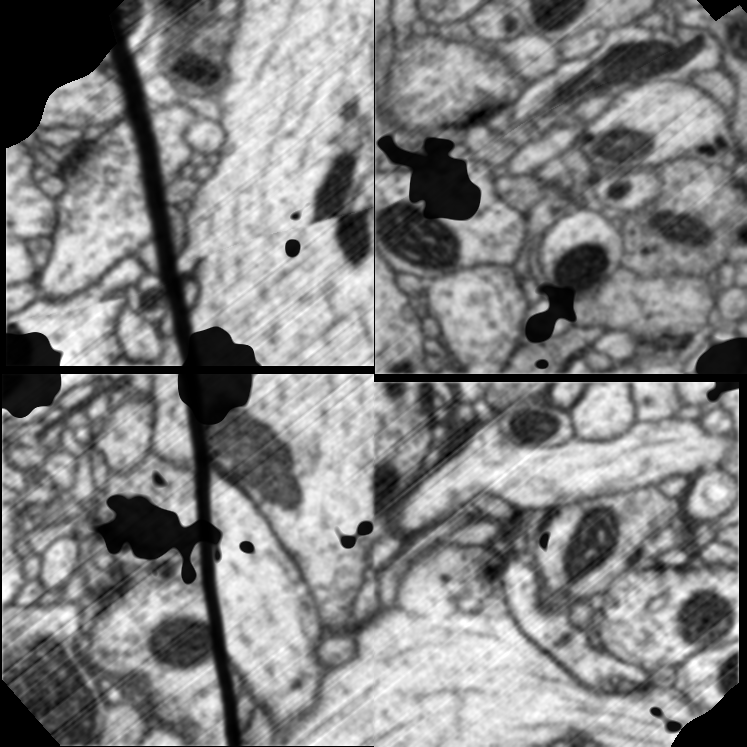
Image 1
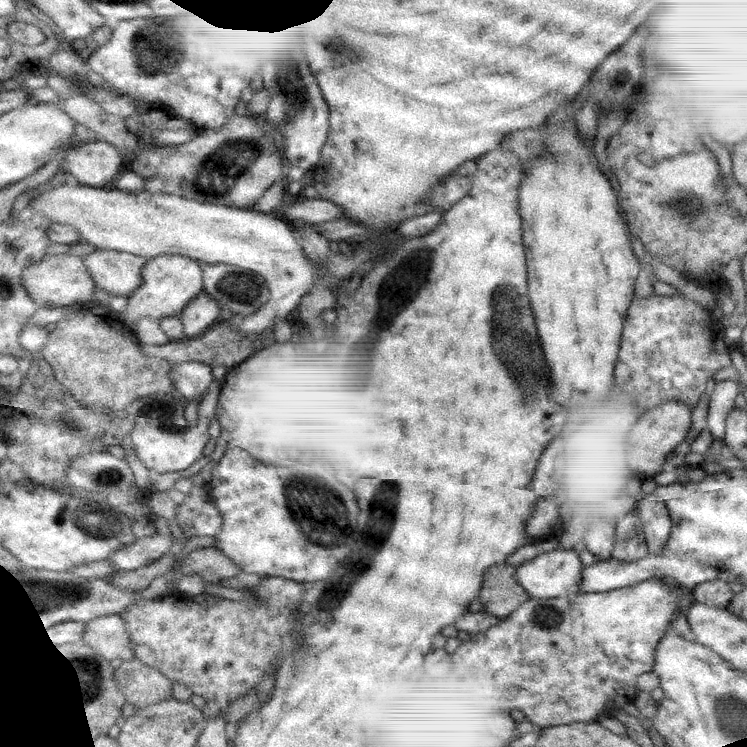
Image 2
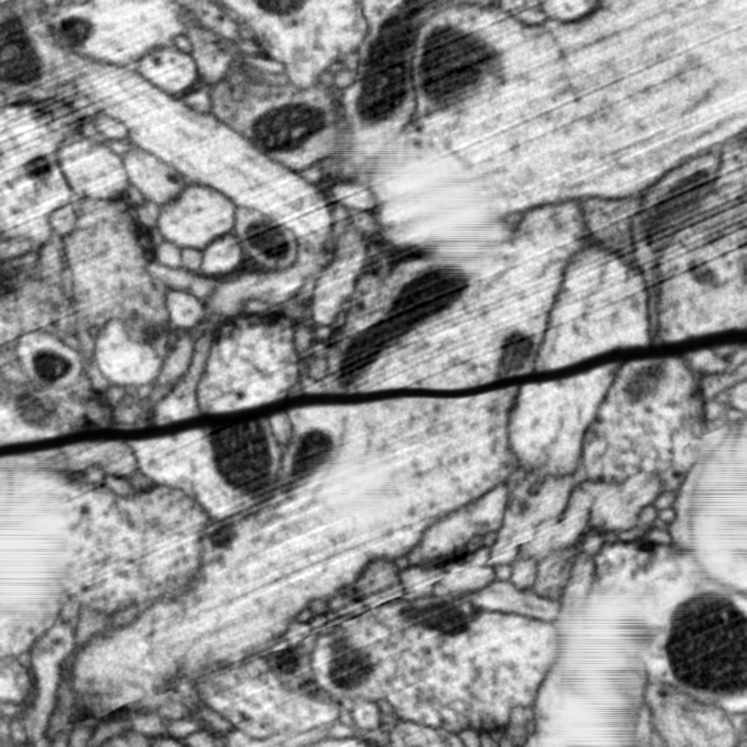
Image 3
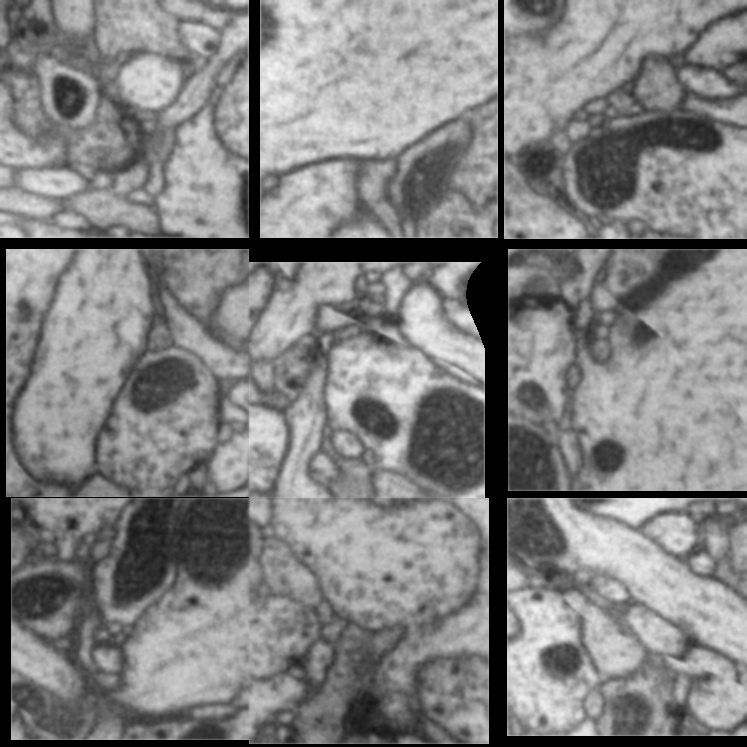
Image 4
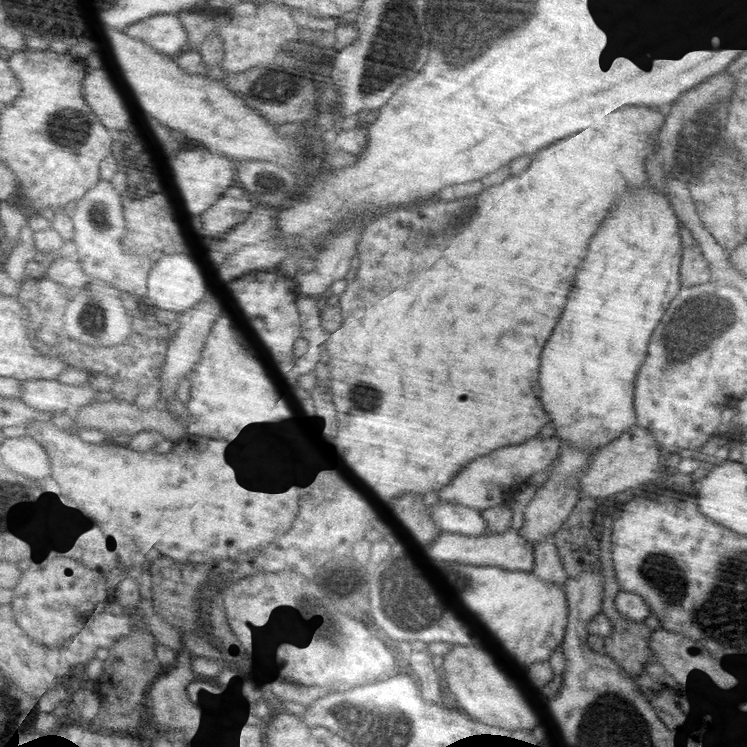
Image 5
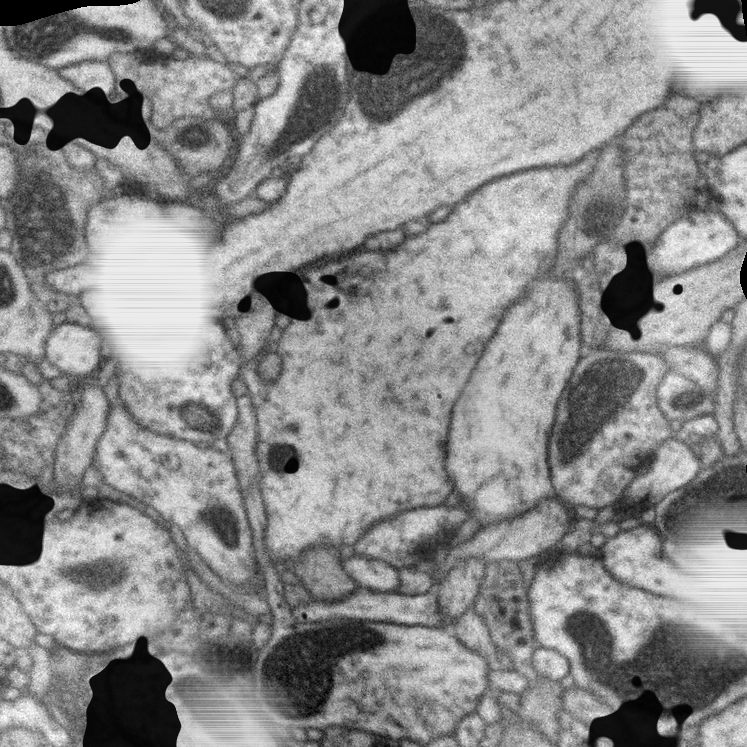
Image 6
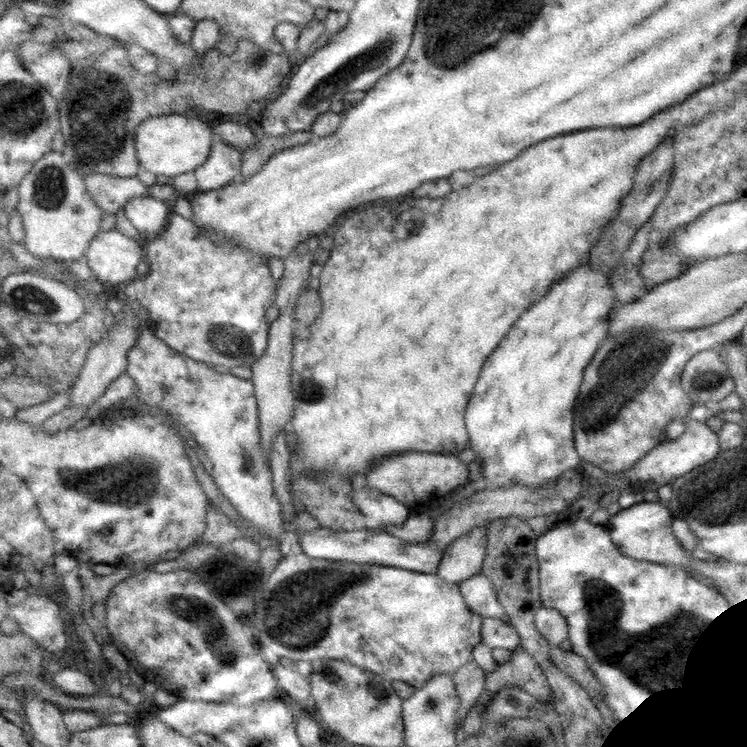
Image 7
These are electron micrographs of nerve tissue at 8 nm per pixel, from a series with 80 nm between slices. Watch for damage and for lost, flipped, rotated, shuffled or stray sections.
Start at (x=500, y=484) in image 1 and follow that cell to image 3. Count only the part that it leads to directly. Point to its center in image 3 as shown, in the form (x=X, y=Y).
(x=16, y=49)

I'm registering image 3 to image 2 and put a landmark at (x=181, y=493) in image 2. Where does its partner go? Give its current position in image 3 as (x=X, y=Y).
(x=125, y=413)

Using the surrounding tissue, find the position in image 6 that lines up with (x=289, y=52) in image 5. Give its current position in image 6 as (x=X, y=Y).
(x=216, y=100)

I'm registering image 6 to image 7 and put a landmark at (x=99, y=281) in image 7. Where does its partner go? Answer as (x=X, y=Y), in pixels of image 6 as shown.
(x=60, y=373)

